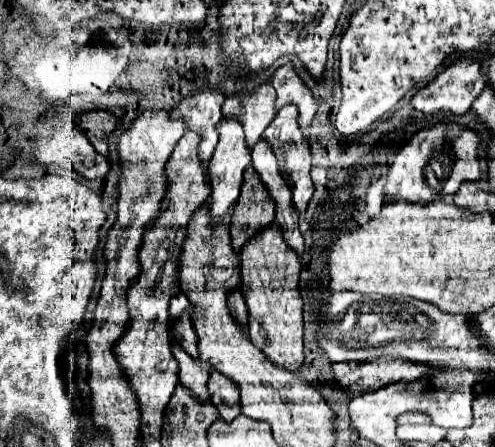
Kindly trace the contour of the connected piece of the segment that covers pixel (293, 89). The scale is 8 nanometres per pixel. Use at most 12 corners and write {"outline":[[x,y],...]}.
{"outline":[[292,63],[274,71],[276,109],[296,103],[302,129],[312,123],[318,103]]}

